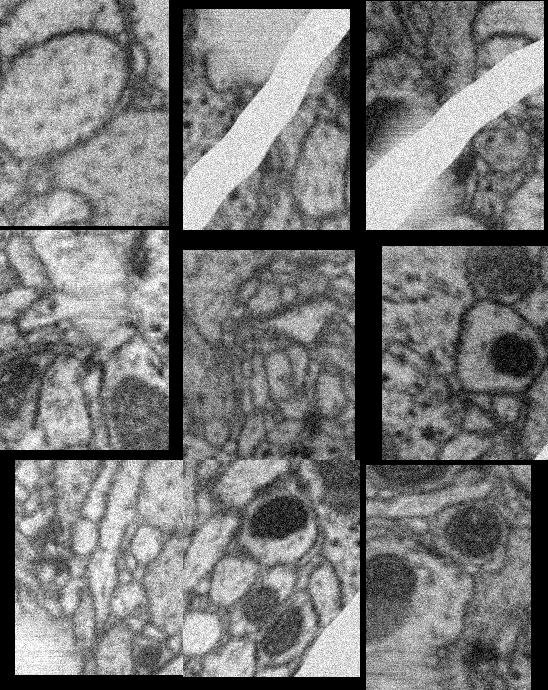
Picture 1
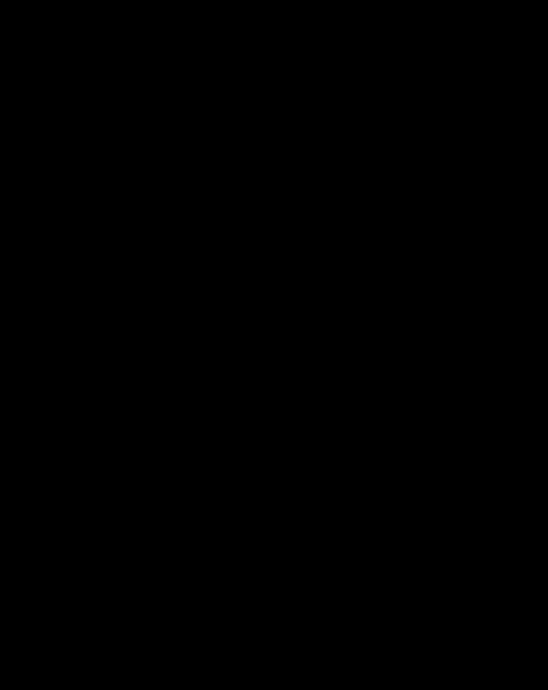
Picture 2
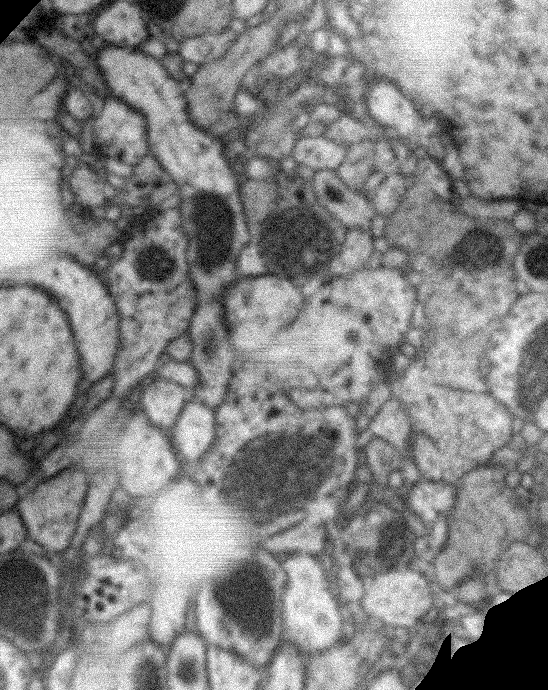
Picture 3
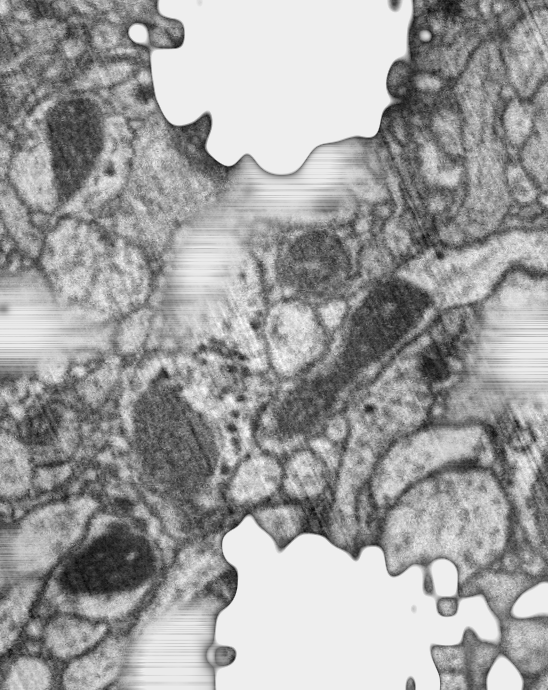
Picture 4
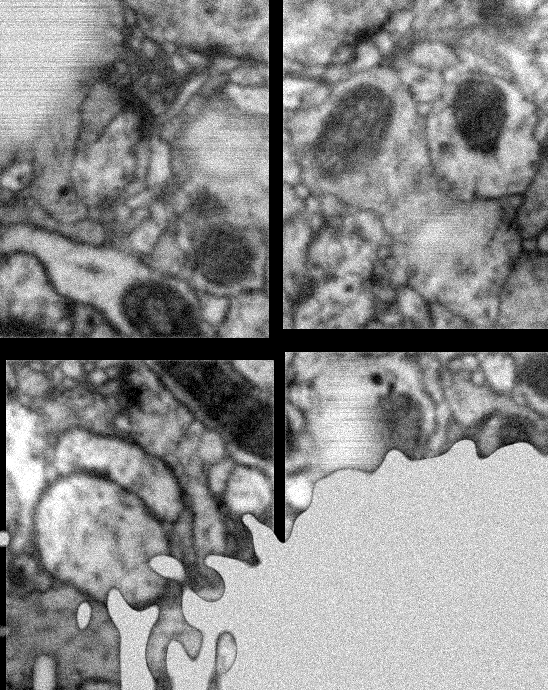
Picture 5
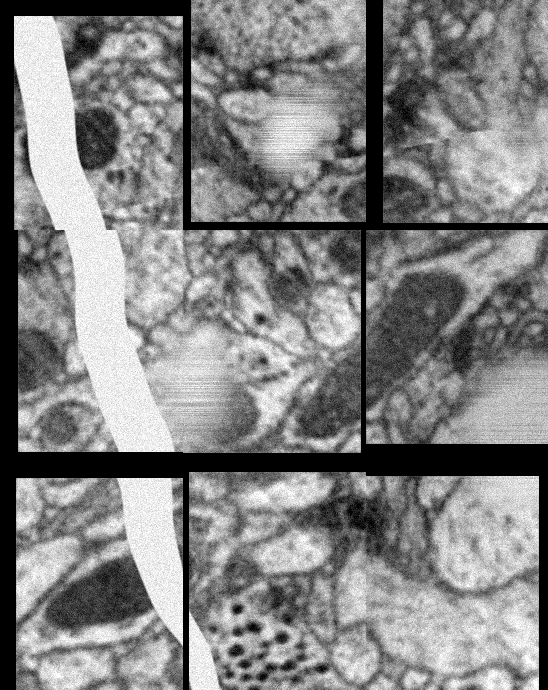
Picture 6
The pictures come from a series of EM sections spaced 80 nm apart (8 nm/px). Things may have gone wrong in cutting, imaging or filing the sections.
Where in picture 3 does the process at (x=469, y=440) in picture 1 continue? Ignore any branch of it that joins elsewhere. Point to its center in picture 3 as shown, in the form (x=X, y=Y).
(x=193, y=434)

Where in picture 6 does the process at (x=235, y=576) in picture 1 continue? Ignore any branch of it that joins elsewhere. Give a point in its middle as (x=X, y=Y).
(x=65, y=673)

